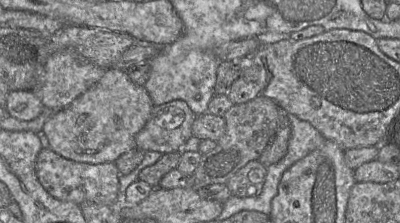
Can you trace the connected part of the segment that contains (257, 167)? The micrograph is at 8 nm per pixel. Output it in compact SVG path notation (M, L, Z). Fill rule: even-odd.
M258 160L249 161L239 169L226 185L232 196L241 198L258 196L264 185L267 167Z

